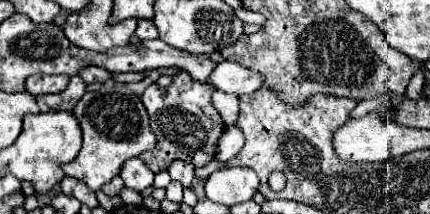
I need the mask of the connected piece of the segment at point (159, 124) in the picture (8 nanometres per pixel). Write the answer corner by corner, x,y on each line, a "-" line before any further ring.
184,70
174,76
170,86
162,88
158,84
150,84
144,90
142,102
148,110
150,126
158,144
154,150
142,152
140,158
152,172
166,170
174,160
186,160
200,168
214,158
218,138
222,136
226,124
220,118
218,110
212,106
212,94
214,88
210,88
210,84
200,84
192,80
190,74

